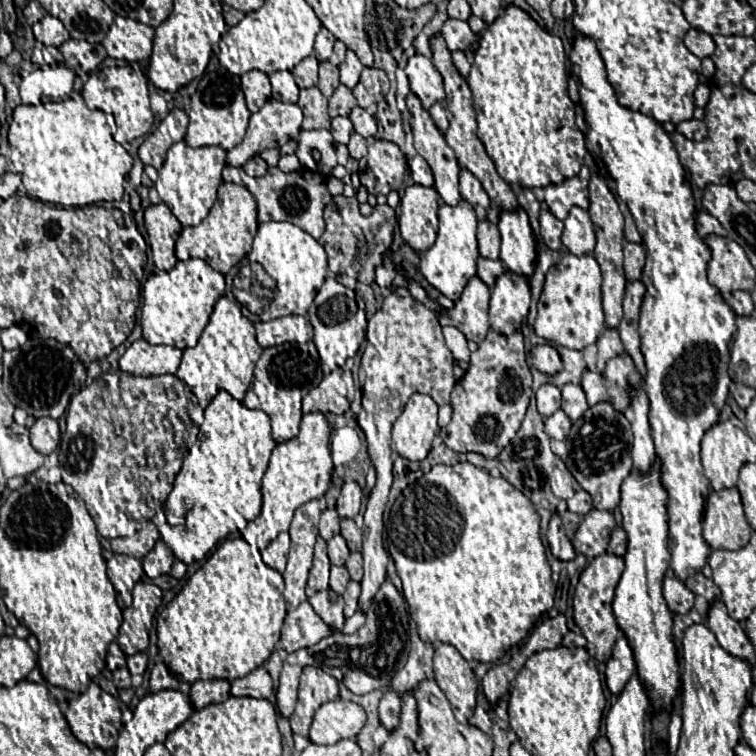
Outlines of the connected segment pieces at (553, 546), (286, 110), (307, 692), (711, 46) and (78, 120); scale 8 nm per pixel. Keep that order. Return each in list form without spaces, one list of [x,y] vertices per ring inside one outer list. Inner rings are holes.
[[[557,515],[551,517],[549,521],[549,529],[547,529],[547,541],[549,541],[549,549],[553,553],[555,559],[561,559],[561,561],[573,561],[577,557],[571,541],[567,539],[565,531],[563,531],[563,525],[561,525],[561,519]]]
[[[269,99],[257,113],[251,115],[245,139],[227,153],[227,165],[231,167],[241,167],[247,159],[251,159],[255,153],[261,153],[265,149],[273,149],[273,147],[281,147],[285,145],[289,139],[297,137],[301,131],[301,121],[303,121],[303,113],[299,109],[299,105],[293,103],[281,103],[275,99]]]
[[[315,667],[303,669],[297,707],[295,707],[293,715],[289,717],[293,733],[309,737],[309,727],[311,727],[315,711],[325,701],[333,701],[337,697],[339,697],[339,687],[337,687],[335,677],[331,677],[329,673],[325,673],[321,669],[315,669]]]
[[[689,29],[687,35],[685,35],[685,47],[697,55],[699,59],[703,57],[711,57],[715,53],[715,43],[713,43],[713,37],[699,31],[699,29]]]
[[[65,99],[59,103],[45,105],[19,105],[13,111],[13,123],[9,127],[8,142],[12,149],[11,167],[23,177],[27,195],[63,207],[83,207],[97,201],[121,201],[123,183],[131,171],[131,155],[111,137],[111,129],[105,121],[105,113],[95,109],[91,111],[83,99]]]

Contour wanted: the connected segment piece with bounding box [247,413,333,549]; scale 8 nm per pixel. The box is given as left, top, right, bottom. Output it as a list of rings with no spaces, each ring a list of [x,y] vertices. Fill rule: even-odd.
[[[307,413],[301,419],[301,429],[297,437],[275,445],[269,467],[263,475],[263,509],[257,519],[247,523],[249,543],[255,543],[259,549],[265,549],[281,531],[289,529],[293,513],[297,507],[321,499],[331,483],[333,461],[329,451],[331,429],[323,413]]]

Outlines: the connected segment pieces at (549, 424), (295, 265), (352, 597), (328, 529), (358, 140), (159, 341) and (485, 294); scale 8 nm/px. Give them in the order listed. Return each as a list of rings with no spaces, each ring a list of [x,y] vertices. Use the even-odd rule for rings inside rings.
[[[557,411],[549,419],[545,419],[545,433],[551,439],[565,441],[567,435],[569,435],[569,431],[571,431],[571,419],[563,411]]]
[[[277,221],[261,223],[247,259],[251,263],[261,263],[267,275],[277,281],[275,297],[271,299],[269,307],[265,307],[261,313],[255,315],[255,319],[271,321],[283,315],[307,315],[307,309],[311,307],[315,293],[319,291],[319,287],[327,277],[325,249],[309,233],[295,227],[293,223],[277,223]]]
[[[349,581],[347,591],[343,593],[343,597],[345,597],[345,617],[347,617],[347,619],[349,619],[349,617],[355,613],[359,595],[361,595],[361,585],[359,585],[357,581]]]
[[[325,509],[319,521],[319,535],[329,541],[335,533],[339,533],[339,515],[335,509]]]
[[[353,133],[351,135],[351,141],[349,141],[347,147],[349,147],[349,155],[353,159],[361,159],[361,157],[367,155],[367,141],[359,133]]]
[[[199,259],[179,261],[171,271],[151,275],[143,285],[143,339],[151,345],[173,345],[177,349],[195,347],[223,291],[223,275]]]
[[[473,277],[461,299],[455,301],[455,307],[449,309],[445,315],[437,315],[441,325],[453,325],[457,327],[467,341],[483,341],[483,337],[489,331],[489,287],[479,281],[479,277]]]

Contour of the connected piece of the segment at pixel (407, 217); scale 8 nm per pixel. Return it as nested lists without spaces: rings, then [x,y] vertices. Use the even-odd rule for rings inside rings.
[[[411,185],[401,199],[399,229],[407,245],[417,253],[427,251],[435,243],[437,235],[437,211],[439,193],[433,187]]]

